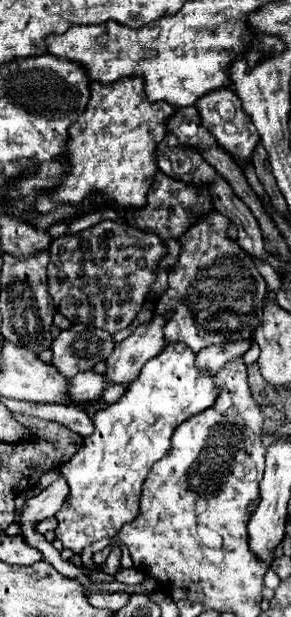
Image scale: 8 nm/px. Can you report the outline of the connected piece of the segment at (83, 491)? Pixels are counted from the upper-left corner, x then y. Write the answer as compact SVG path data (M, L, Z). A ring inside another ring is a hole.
M167 344L161 354L157 354L143 366L139 378L127 386L127 392L119 402L95 412L95 432L87 436L77 448L75 456L71 456L71 460L61 466L61 474L67 478L67 484L71 488L67 502L55 514L59 522L55 528L55 538L63 542L63 548L79 556L85 546L91 546L101 538L111 538L121 530L123 524L129 524L139 512L139 496L143 482L149 476L153 464L161 460L171 448L171 436L175 428L187 418L207 410L217 396L219 388L215 386L213 378L201 374L195 368L195 354L191 352L191 348L187 348L185 344Z

